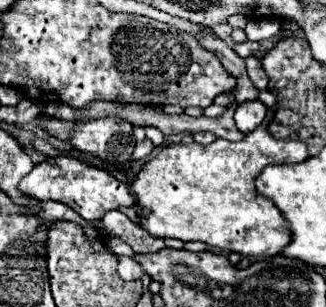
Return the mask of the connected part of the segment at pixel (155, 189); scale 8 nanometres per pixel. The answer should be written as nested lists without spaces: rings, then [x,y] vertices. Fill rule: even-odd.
[[[259,126],[240,142],[230,142],[218,138],[210,146],[202,144],[170,144],[160,150],[144,168],[130,180],[130,190],[138,198],[138,206],[150,210],[148,214],[140,216],[142,228],[146,228],[152,236],[158,238],[178,238],[184,242],[200,240],[212,248],[238,252],[248,258],[268,258],[282,252],[282,248],[290,242],[290,230],[286,226],[284,216],[280,210],[266,198],[256,194],[254,178],[266,165],[296,164],[308,158],[306,144],[298,140],[278,140],[270,134],[267,127]]]

